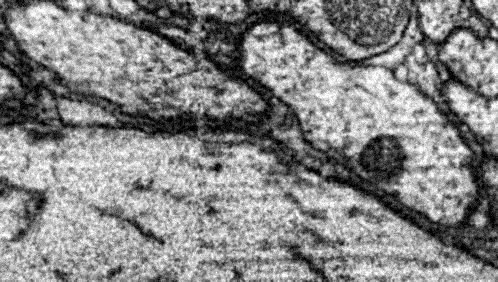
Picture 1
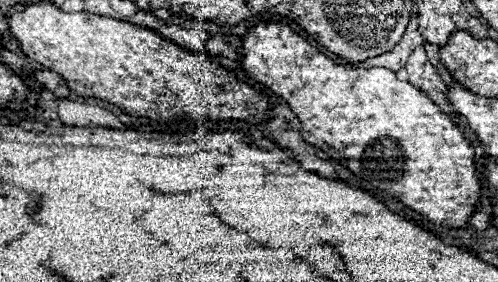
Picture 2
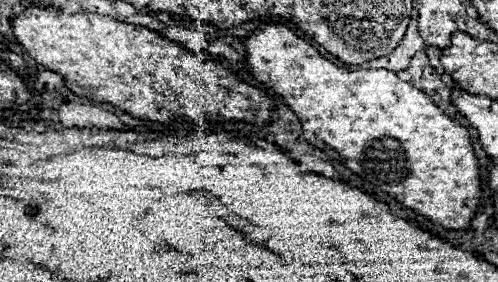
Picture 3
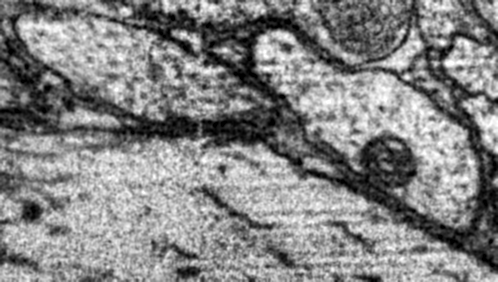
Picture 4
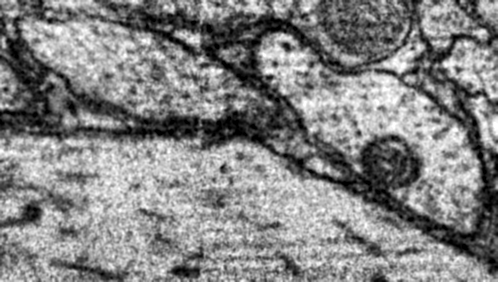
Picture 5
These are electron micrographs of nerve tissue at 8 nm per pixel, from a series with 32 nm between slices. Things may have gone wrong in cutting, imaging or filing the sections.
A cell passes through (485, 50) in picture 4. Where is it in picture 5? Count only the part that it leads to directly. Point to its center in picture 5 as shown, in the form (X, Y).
(476, 68)

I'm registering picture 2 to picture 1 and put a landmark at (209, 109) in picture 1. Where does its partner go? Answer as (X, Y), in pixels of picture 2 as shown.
(209, 109)

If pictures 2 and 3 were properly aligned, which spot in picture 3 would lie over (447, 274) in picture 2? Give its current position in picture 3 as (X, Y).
(447, 274)

